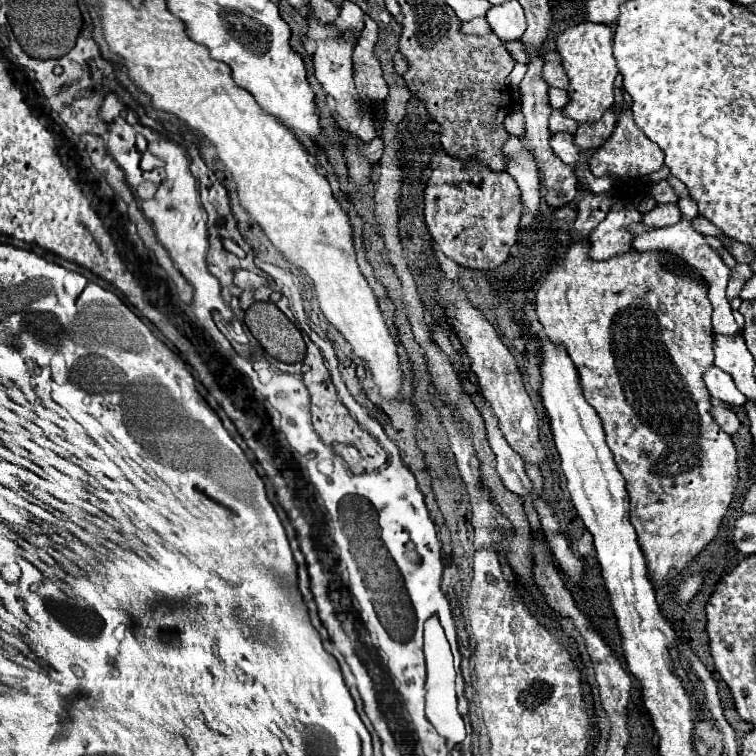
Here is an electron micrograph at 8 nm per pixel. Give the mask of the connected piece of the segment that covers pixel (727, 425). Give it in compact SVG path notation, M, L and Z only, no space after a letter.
M711 407L711 415L713 415L713 419L717 421L717 425L725 433L729 433L729 435L735 435L737 433L739 419L737 419L737 415L731 409L727 409L727 407Z

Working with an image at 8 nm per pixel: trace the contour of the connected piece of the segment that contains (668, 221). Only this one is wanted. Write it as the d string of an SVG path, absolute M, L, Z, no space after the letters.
M669 203L669 205L657 205L657 207L651 209L649 213L645 213L641 221L643 221L645 225L649 225L649 227L659 229L659 227L673 225L673 223L677 223L679 219L683 219L679 207L677 207L675 203Z

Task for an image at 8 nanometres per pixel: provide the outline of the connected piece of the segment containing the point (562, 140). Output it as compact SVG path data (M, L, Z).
M555 133L551 137L551 149L567 165L575 165L579 159L579 147L575 147L573 135L569 133Z

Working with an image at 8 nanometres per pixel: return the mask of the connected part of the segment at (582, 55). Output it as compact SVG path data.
M577 23L563 31L557 37L557 53L561 57L561 65L569 77L569 105L563 107L563 113L577 123L597 123L601 115L613 105L613 81L617 71L617 63L613 57L613 31L603 23Z

